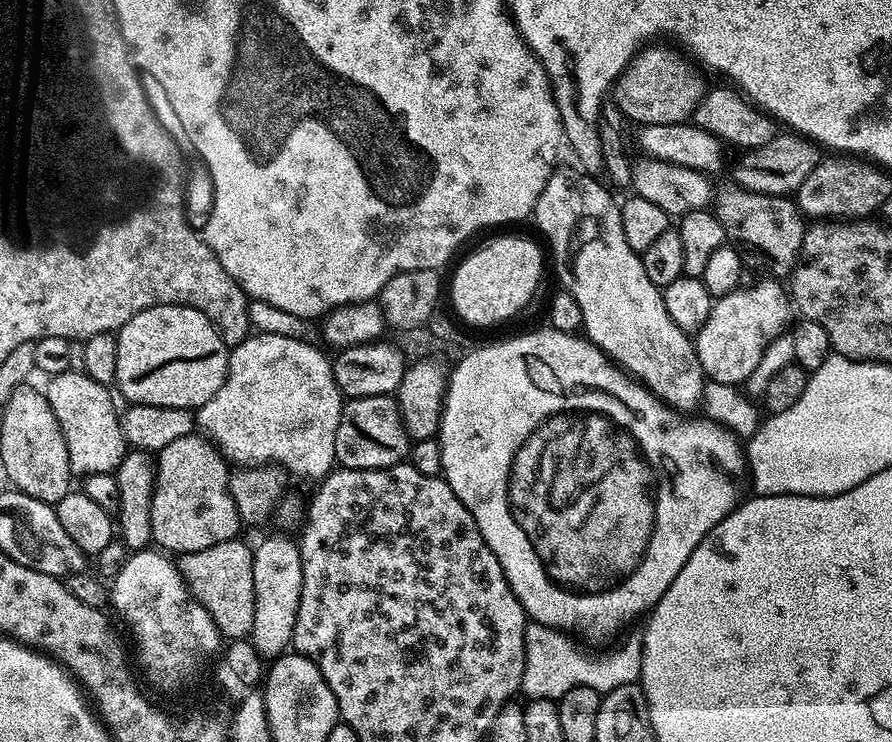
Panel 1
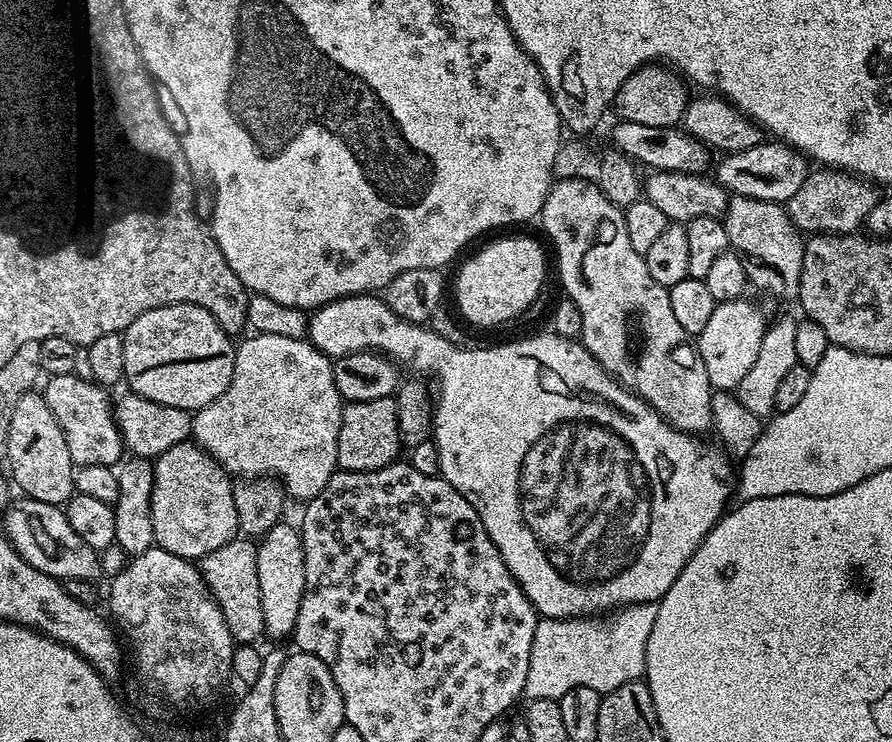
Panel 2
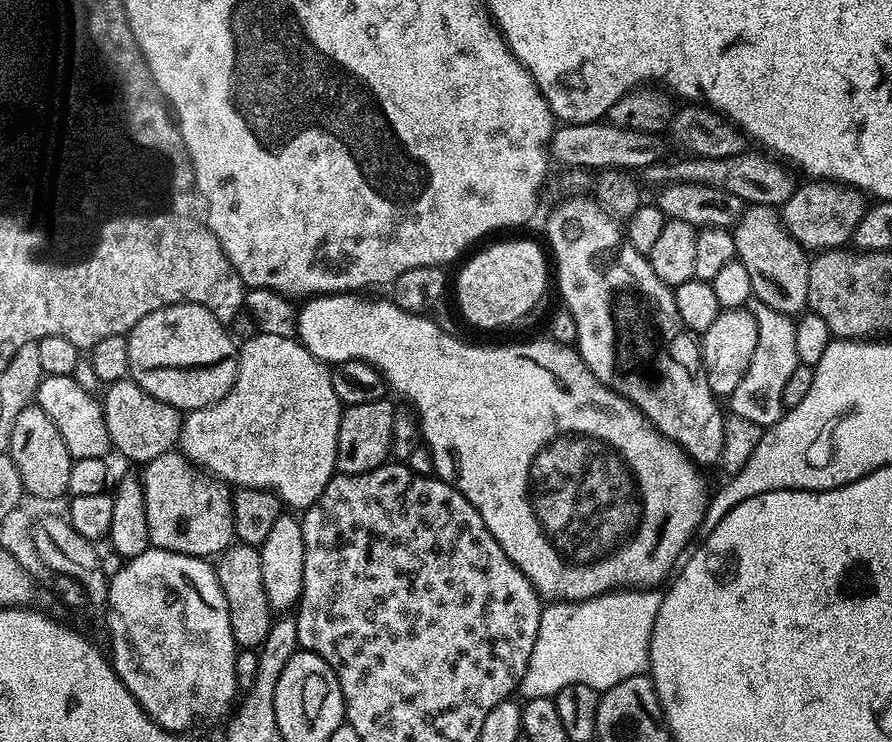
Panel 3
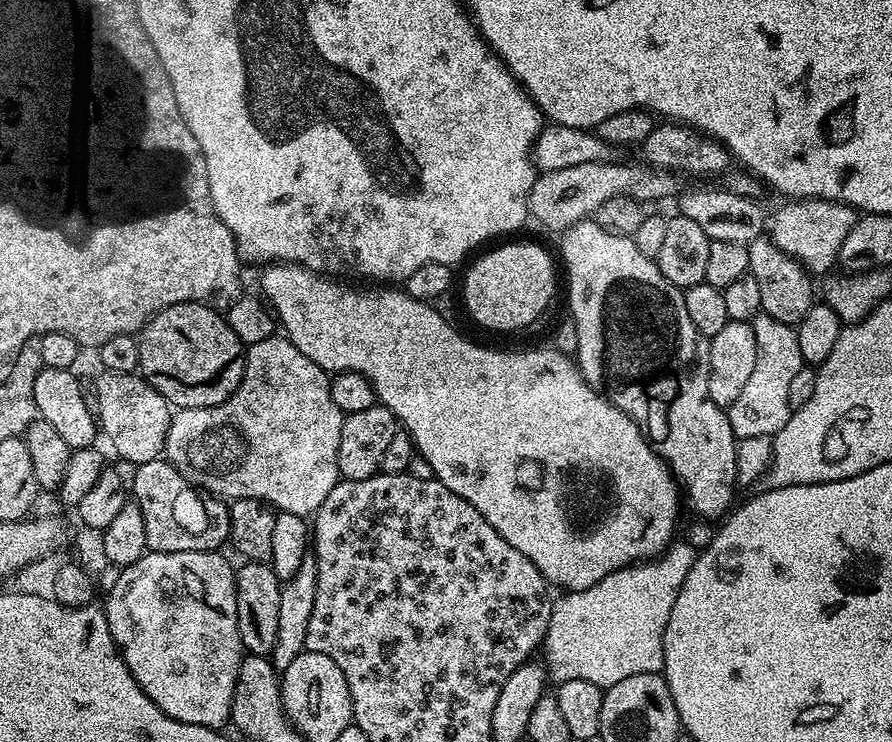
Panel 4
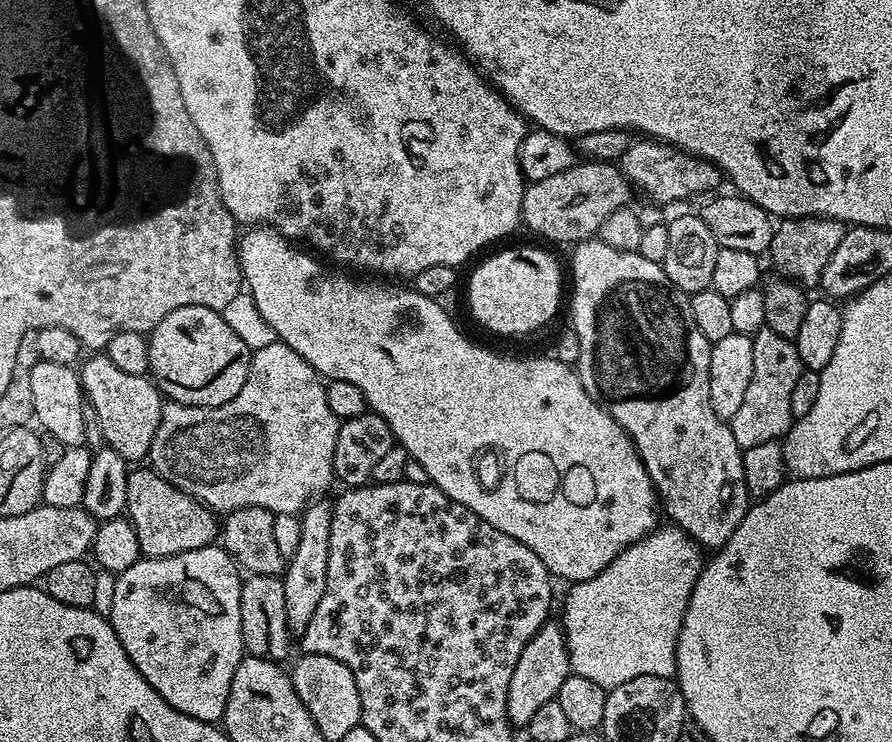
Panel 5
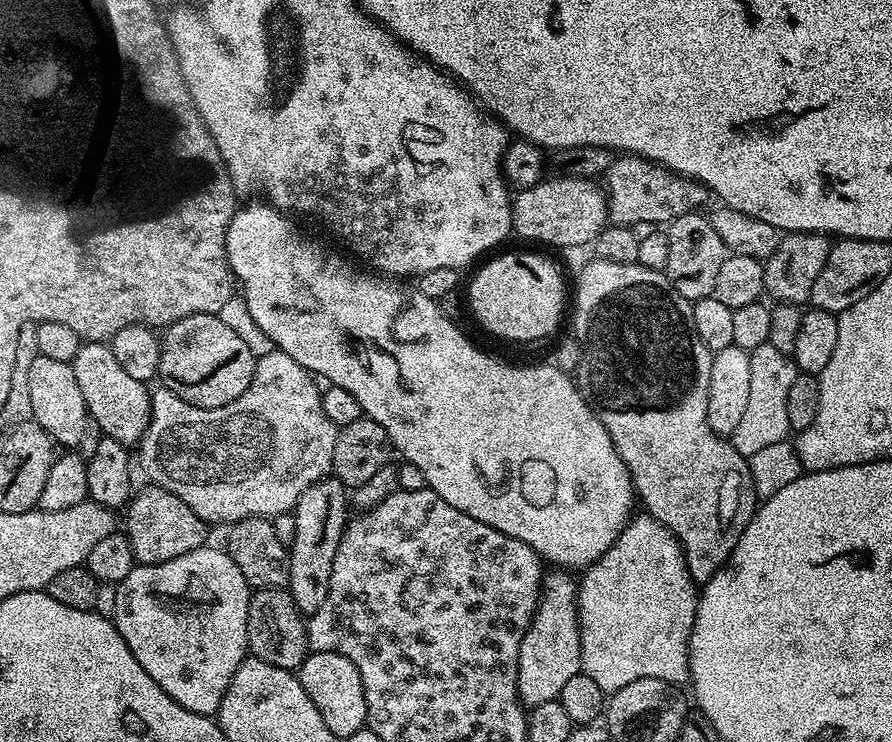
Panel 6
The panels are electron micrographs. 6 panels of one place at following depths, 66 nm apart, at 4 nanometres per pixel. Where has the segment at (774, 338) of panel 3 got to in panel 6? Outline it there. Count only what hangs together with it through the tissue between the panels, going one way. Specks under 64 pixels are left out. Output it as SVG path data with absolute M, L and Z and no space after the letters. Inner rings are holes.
M760 344L751 349L749 401L737 429L730 437L732 445L740 454L749 458L772 444L785 441L790 434L787 417L787 397L790 394L791 383L799 374L796 363L785 352L779 351L773 344Z

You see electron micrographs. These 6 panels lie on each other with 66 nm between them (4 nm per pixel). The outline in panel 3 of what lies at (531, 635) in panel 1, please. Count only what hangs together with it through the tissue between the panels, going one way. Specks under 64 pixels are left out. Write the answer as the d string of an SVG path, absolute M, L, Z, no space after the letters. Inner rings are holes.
M621 588L615 592L603 592L589 600L559 600L545 603L542 618L538 622L538 638L534 638L534 650L526 666L526 674L519 691L529 700L550 696L555 698L566 686L585 684L598 693L626 682L626 678L643 675L649 664L649 644L654 624L661 609L663 593L657 589Z

